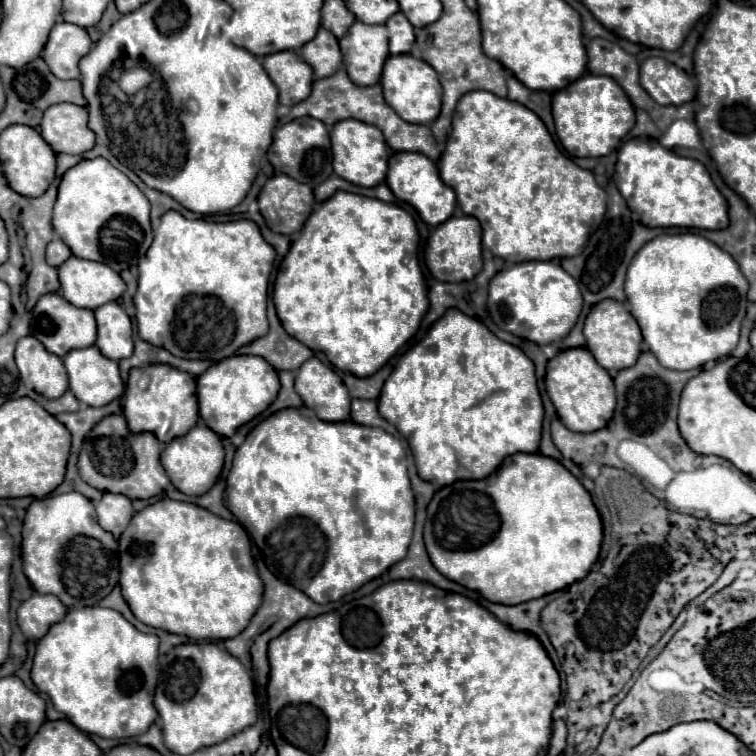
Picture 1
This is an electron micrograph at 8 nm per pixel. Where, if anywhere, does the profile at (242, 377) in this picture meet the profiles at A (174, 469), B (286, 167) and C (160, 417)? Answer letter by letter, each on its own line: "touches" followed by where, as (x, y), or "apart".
A: touches (210, 428)
B: apart
C: touches (197, 399)

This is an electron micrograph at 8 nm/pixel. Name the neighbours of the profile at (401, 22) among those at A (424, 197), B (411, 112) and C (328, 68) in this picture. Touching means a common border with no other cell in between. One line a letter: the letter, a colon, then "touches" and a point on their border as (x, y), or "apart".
A: apart
B: touches (401, 54)
C: apart

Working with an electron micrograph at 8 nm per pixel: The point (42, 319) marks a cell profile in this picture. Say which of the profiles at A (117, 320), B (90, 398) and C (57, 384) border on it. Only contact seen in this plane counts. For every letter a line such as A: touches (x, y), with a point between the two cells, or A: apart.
A: touches (95, 326)
B: touches (77, 348)
C: touches (44, 346)

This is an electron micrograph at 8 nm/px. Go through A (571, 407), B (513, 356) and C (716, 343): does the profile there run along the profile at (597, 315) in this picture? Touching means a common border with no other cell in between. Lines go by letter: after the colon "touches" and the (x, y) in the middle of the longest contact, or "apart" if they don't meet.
A: touches (596, 360)
B: apart
C: touches (636, 323)

